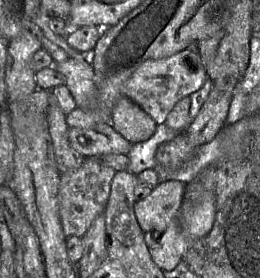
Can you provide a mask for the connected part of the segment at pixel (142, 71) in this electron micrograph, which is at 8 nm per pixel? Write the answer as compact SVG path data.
M184 50L169 57L146 60L127 79L122 88L122 96L140 106L156 125L163 123L173 106L197 91L207 77L204 67L198 71L187 69L186 57L187 52Z

